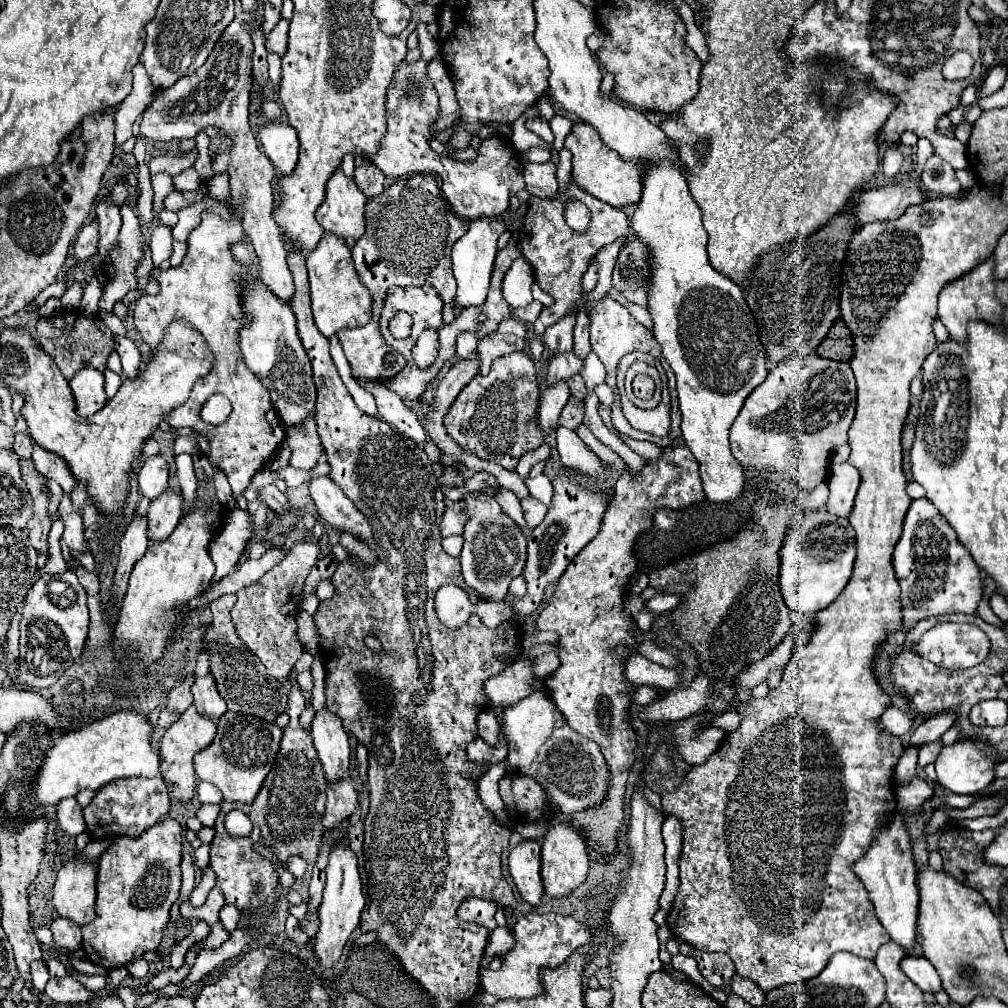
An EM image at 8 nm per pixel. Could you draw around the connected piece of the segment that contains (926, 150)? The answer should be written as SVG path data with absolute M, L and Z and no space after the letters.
M920 137L918 139L916 146L917 146L916 171L917 171L917 174L921 174L928 158L930 158L930 156L933 155L934 151L931 143L926 138L923 138L923 137Z

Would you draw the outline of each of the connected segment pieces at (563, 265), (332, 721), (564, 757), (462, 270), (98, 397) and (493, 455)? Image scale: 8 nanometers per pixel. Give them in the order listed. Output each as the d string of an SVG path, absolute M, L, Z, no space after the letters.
M570 178L568 190L570 192L580 192L580 200L586 202L586 206L590 210L590 226L586 228L586 232L576 232L566 224L566 220L562 216L564 204L558 198L554 198L554 200L546 198L544 200L544 198L538 198L538 196L530 196L530 200L528 200L528 212L526 212L526 218L524 218L524 234L520 238L522 254L532 264L532 268L536 272L538 286L556 300L554 306L544 308L540 312L538 320L534 322L534 332L536 334L544 334L544 330L548 326L556 324L570 310L586 306L586 294L580 288L580 280L582 280L584 272L588 270L588 262L596 256L596 252L602 246L606 246L608 242L614 242L622 234L624 236L628 234L628 218L622 210L618 210L618 208L614 208L606 202L600 202L592 194L586 194L584 190L580 190L576 186L574 178Z
M330 710L316 712L310 734L314 738L318 758L324 766L326 780L330 784L342 780L342 776L348 772L350 766L350 744L340 718L336 718Z
M534 692L504 710L508 738L508 764L524 776L532 776L548 796L554 810L574 814L604 800L610 772L596 742L574 732L546 692Z
M478 218L470 222L470 230L454 244L452 248L452 272L458 282L458 294L456 294L456 306L468 308L468 306L480 306L486 300L488 286L490 286L490 274L496 258L496 242L502 232L506 232L506 224L500 218Z
M78 370L78 374L74 374L70 380L70 388L76 398L78 414L84 418L102 410L108 402L108 396L104 392L104 372L100 370Z
M524 352L500 356L492 362L488 376L474 376L458 394L446 414L446 432L462 450L514 470L522 454L536 450L544 442L544 434L536 424L538 402L540 390L534 362Z

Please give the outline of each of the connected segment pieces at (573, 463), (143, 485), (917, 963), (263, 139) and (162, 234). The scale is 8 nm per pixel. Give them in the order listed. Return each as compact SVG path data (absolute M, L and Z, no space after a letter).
M560 426L558 434L556 434L556 442L558 442L556 448L558 448L560 460L566 468L580 470L582 474L592 476L592 478L604 476L602 460L578 438L578 434L574 430Z
M156 454L144 460L140 468L140 490L146 498L158 498L168 486L168 464Z
M906 956L900 962L900 970L922 990L922 992L940 992L942 984L938 974L934 972L934 966L926 958L916 958L916 956Z
M264 122L258 140L280 176L294 170L298 162L298 136L288 122Z
M170 226L154 228L154 232L150 236L150 252L152 252L154 266L168 260L168 256L172 254L172 242L174 242L174 238L172 238L172 228Z

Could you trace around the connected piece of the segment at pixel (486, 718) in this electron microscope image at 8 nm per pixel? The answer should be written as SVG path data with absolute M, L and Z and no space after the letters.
M490 708L480 712L480 716L478 716L478 732L480 732L482 740L488 742L490 746L494 746L498 742L498 720L492 714Z

